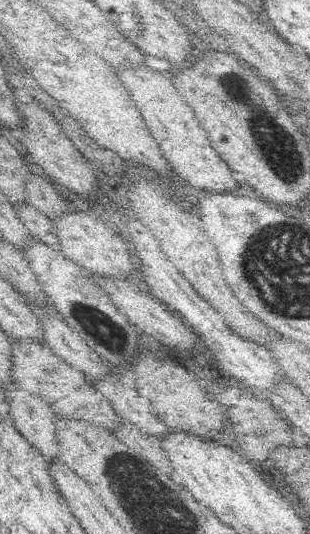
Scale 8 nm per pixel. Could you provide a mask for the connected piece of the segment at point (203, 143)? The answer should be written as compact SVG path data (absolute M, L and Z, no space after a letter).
M147 66L141 68L123 68L119 78L123 86L131 92L147 129L161 150L163 157L174 172L193 184L193 187L207 190L233 191L244 183L237 174L219 157L210 144L211 136L207 135L202 123L197 120L193 109L183 102L177 88L173 86L170 73L155 72Z

